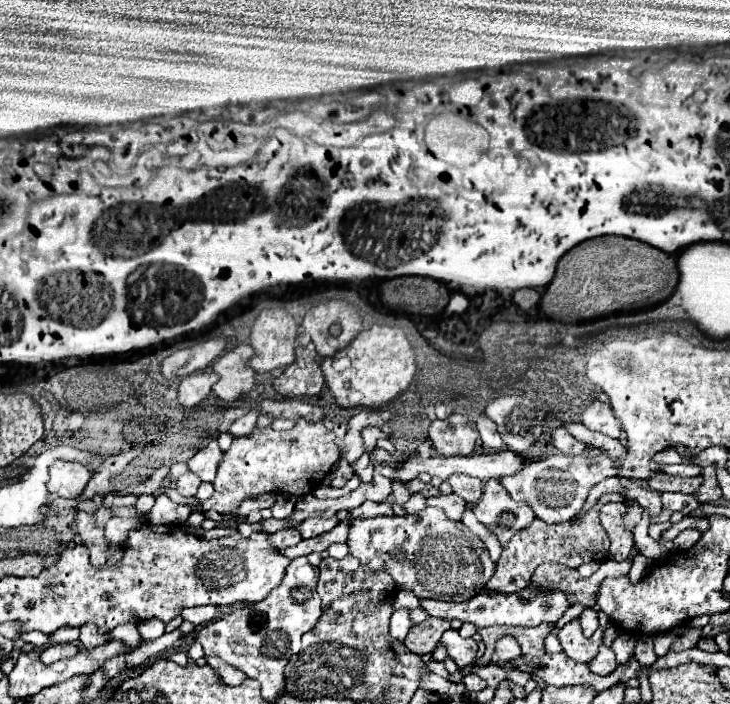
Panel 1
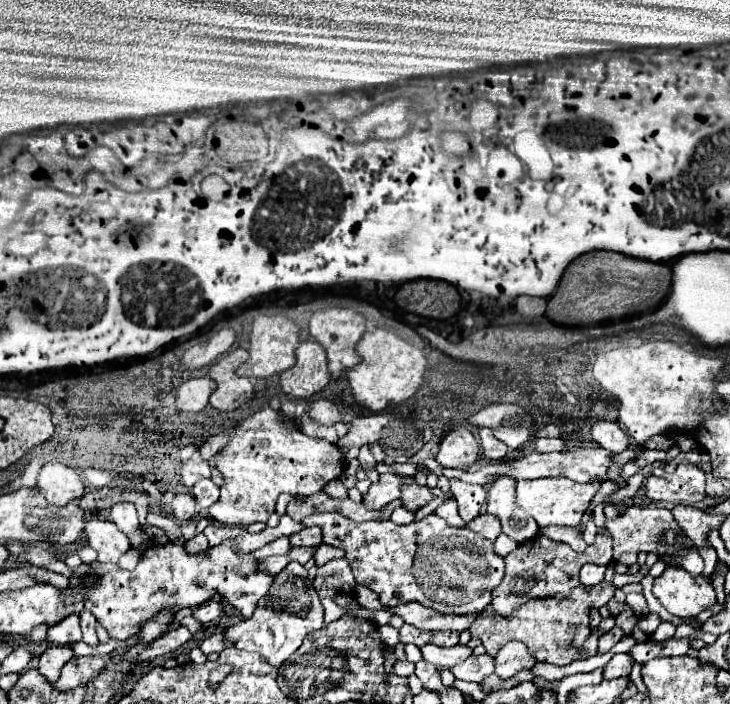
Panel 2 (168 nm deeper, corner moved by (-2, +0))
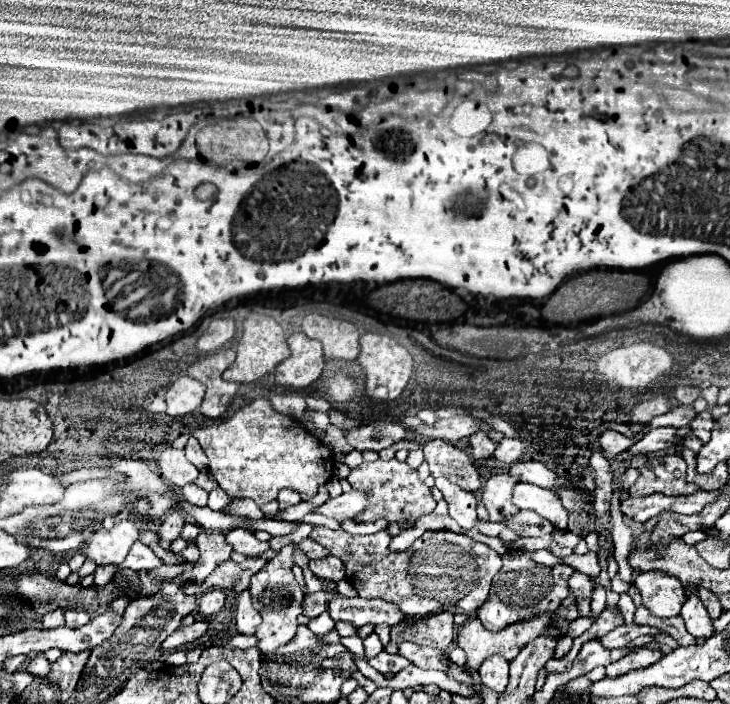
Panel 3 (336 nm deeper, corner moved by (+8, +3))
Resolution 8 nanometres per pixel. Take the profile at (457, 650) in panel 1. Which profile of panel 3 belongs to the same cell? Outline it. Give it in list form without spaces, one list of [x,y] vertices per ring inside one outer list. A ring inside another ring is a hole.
[[[409,641],[399,645],[399,655],[407,657],[411,663],[415,663],[421,669],[447,669],[451,663],[445,651],[437,651],[433,647],[425,647]]]

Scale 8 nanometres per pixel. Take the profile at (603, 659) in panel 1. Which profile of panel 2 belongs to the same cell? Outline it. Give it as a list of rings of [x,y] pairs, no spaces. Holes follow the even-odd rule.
[[[615,654],[611,658],[611,662],[605,666],[605,678],[621,678],[621,676],[629,676],[633,668],[633,660],[629,654]]]

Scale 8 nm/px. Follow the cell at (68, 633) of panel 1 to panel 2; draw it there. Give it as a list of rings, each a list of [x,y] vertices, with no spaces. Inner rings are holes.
[[[71,614],[71,618],[63,618],[63,622],[57,622],[57,626],[51,626],[47,632],[47,640],[51,644],[75,644],[81,642],[81,628],[79,628],[79,616]]]

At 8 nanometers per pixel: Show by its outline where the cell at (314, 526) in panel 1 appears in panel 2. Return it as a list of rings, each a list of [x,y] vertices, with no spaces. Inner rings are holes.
[[[317,526],[313,528],[303,528],[297,534],[289,536],[291,546],[319,546],[321,544],[321,532]]]

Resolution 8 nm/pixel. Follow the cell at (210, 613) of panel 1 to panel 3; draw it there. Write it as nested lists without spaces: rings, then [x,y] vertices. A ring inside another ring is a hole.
[[[213,589],[213,591],[207,591],[199,597],[199,611],[205,615],[205,617],[211,617],[215,615],[217,611],[221,611],[225,603],[225,593],[223,589]]]

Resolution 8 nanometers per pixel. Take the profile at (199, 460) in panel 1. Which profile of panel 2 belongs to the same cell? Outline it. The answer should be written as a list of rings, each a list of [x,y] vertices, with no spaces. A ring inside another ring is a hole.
[[[195,452],[189,460],[185,460],[181,464],[181,480],[187,488],[191,488],[195,482],[199,482],[201,478],[209,478],[211,476],[211,468],[209,462],[205,462],[201,458],[199,452]]]

